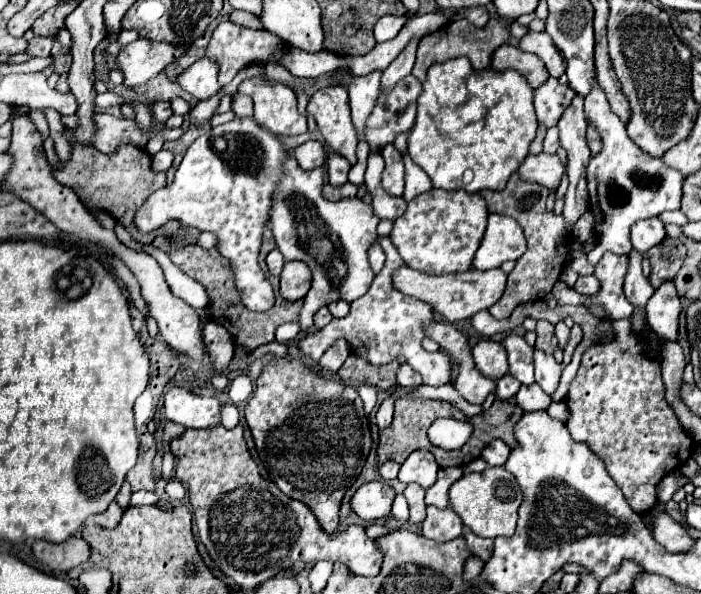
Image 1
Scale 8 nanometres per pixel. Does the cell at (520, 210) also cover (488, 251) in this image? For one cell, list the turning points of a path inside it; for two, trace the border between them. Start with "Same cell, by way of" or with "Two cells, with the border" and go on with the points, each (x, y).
Two cells, with the border (490, 213), (501, 213), (510, 216), (523, 229), (527, 241), (527, 251), (516, 261)

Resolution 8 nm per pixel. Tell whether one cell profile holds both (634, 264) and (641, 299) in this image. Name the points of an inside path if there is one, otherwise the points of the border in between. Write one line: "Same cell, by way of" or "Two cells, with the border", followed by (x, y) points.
Same cell, by way of (639, 282)

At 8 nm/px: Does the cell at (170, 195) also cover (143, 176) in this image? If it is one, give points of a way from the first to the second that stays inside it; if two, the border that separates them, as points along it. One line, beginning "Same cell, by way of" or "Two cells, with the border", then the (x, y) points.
Two cells, with the border (167, 184), (164, 188), (155, 190), (145, 200), (145, 203), (137, 210), (134, 218)

